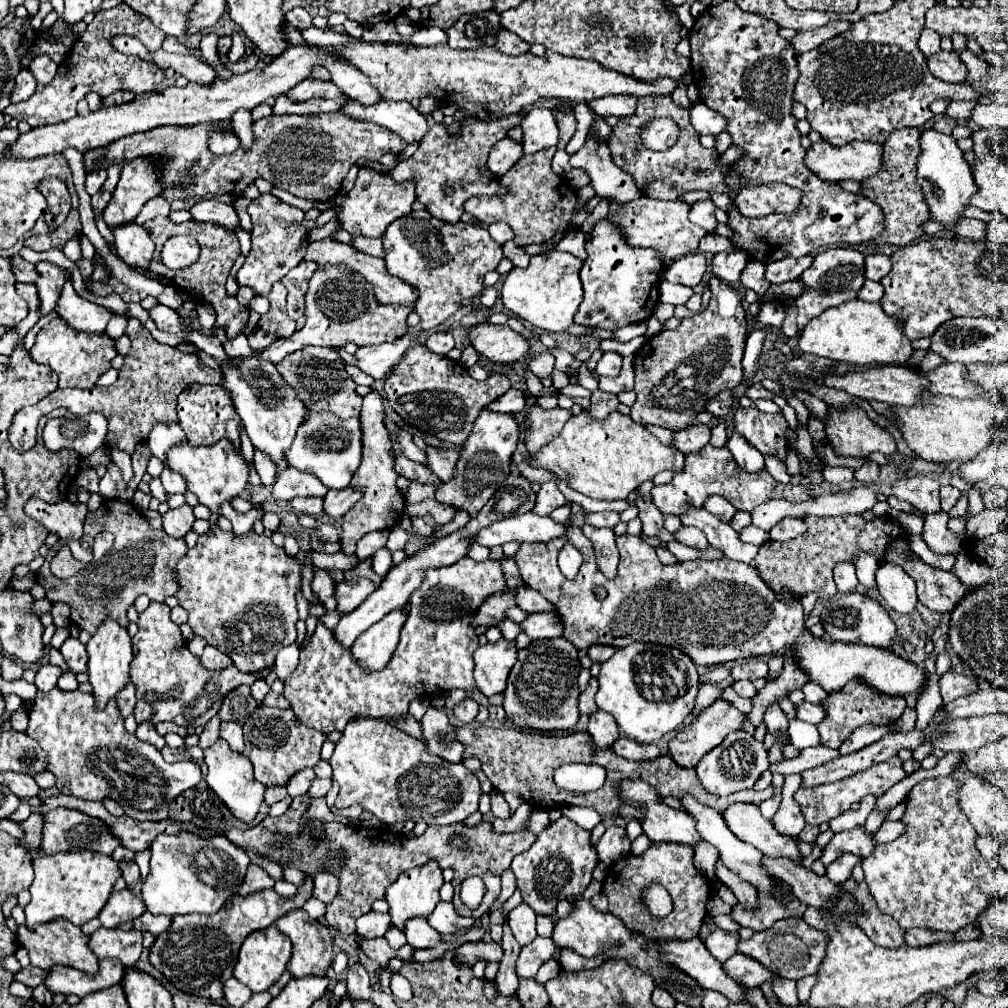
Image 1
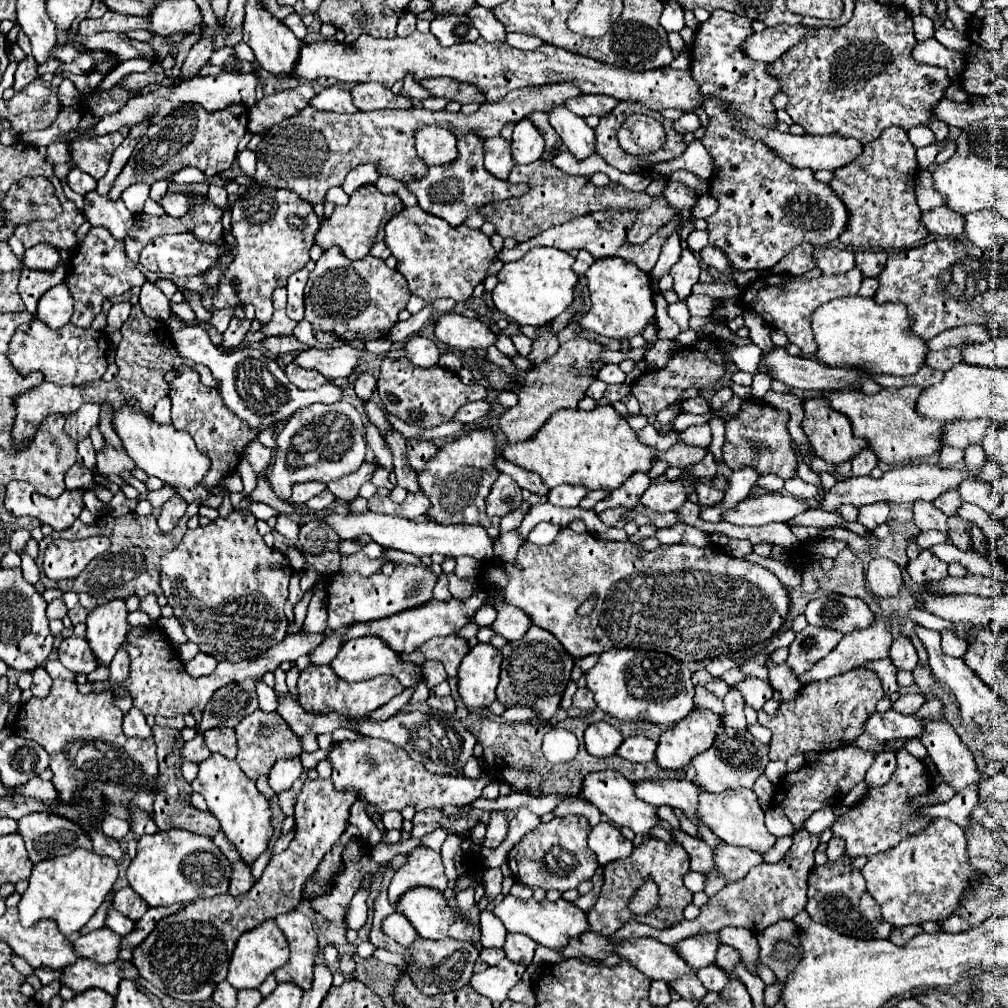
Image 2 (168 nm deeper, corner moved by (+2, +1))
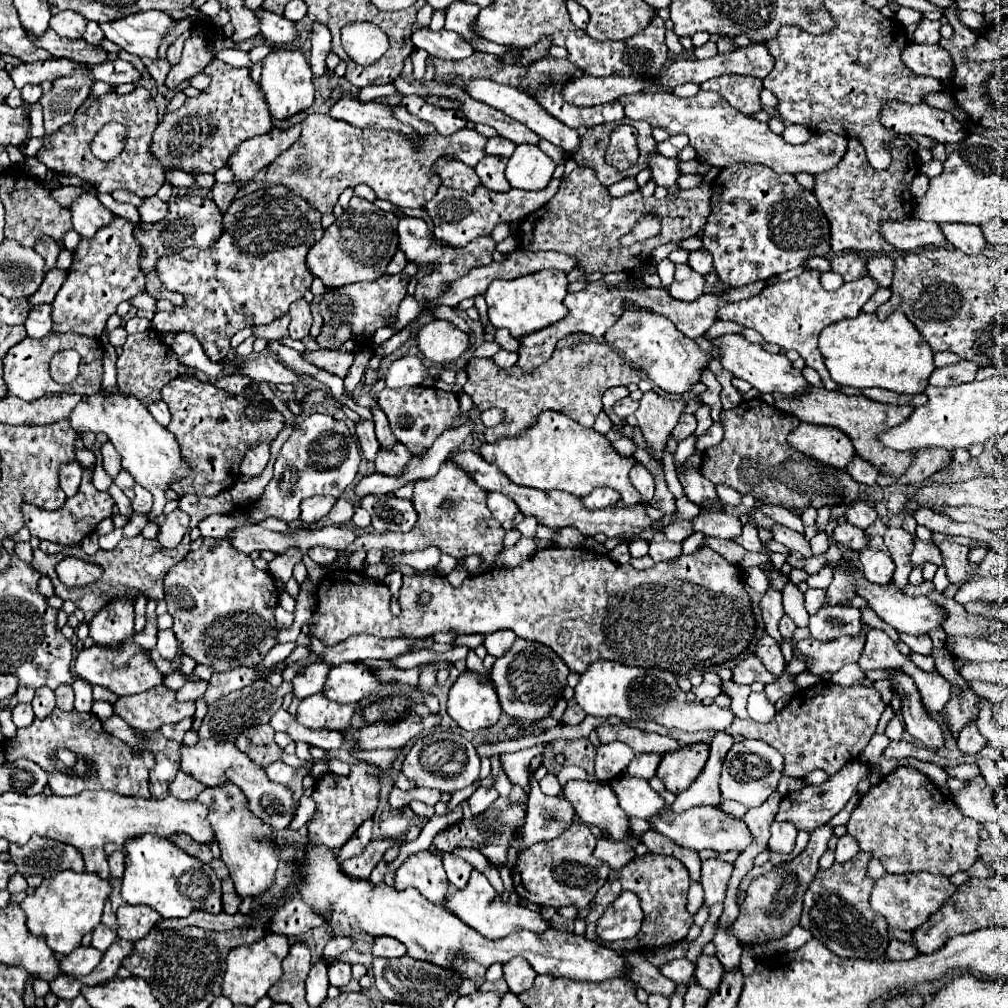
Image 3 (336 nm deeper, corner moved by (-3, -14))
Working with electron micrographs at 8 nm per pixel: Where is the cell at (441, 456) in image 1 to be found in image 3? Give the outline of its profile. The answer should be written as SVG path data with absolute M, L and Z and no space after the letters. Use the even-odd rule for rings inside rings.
M395 443L393 449L381 449L377 459L375 459L375 467L379 473L385 475L401 475L407 469L407 463L413 459L411 451L407 451L407 447L403 447L403 443Z

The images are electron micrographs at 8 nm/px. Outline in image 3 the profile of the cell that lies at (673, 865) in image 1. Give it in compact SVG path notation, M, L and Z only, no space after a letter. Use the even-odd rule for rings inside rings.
M645 853L643 857L635 857L621 871L611 871L611 875L607 877L607 883L595 895L595 899L593 899L595 905L593 905L591 913L587 915L585 937L607 945L607 941L599 939L599 935L597 935L597 921L603 917L603 913L609 909L609 905L623 891L633 891L635 895L639 895L641 907L645 911L641 931L633 939L609 943L609 947L619 949L619 951L645 951L645 949L653 949L653 947L679 943L687 937L687 931L693 925L693 915L685 909L687 889L689 889L689 875L687 875L687 869L683 867L683 863L679 863L677 859L671 859L667 855L655 855L655 853Z

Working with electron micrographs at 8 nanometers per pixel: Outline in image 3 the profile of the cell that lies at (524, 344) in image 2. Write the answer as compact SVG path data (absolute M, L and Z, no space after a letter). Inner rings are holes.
M497 329L497 331L495 331L495 341L497 341L505 351L513 351L513 353L519 351L519 339L515 339L509 331Z

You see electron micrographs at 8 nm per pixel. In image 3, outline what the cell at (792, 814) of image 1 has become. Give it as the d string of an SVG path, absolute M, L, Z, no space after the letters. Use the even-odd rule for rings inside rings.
M773 823L771 825L771 839L769 839L769 849L781 855L789 855L795 847L795 837L797 829L791 823Z

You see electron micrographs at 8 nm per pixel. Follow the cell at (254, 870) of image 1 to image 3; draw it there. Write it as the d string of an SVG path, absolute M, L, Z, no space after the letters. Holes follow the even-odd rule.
M231 877L223 879L223 911L229 915L235 915L239 911L241 899L235 895L235 885L231 883Z

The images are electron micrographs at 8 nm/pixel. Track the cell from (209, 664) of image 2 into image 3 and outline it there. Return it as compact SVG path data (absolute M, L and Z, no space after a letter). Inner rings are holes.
M187 681L179 691L177 691L177 699L179 701L195 701L199 697L203 697L203 693L207 691L209 687L209 681Z

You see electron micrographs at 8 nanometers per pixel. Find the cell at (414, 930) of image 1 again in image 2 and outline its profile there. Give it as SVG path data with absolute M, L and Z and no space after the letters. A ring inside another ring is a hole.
M398 912L390 914L388 918L384 918L382 924L380 924L380 930L382 930L388 938L396 940L396 942L402 944L402 946L410 944L410 940L416 938L416 932L414 932L414 928L410 928L410 922L408 922L404 916L398 916Z

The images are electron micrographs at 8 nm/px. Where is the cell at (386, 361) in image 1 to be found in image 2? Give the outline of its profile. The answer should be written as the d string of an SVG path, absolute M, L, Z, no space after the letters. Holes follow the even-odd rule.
M342 346L342 348L310 348L302 354L298 354L292 362L298 364L304 370L316 370L322 376L336 380L350 376L358 372L360 364L360 350L354 350L352 346Z

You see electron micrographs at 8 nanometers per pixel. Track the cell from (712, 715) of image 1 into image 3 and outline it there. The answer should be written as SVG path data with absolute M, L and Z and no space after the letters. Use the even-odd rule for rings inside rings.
M691 743L669 751L663 755L657 777L665 783L665 787L673 793L681 793L699 777L703 763L707 763L709 743Z

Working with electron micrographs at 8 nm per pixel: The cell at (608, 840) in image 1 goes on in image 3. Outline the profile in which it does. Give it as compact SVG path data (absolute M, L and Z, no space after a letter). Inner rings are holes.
M601 837L595 847L595 857L607 863L611 869L621 869L629 861L633 861L635 851L627 841L615 841L609 837Z

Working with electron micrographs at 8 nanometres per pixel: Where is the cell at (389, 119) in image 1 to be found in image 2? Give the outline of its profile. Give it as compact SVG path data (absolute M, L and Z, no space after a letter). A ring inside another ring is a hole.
M422 126L416 132L416 150L426 166L442 166L450 164L458 158L456 136L446 128Z

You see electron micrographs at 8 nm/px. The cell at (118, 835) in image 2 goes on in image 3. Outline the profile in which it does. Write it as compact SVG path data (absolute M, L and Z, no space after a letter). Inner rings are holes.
M115 851L109 855L109 867L111 867L111 877L121 877L125 871L125 859L121 851Z

